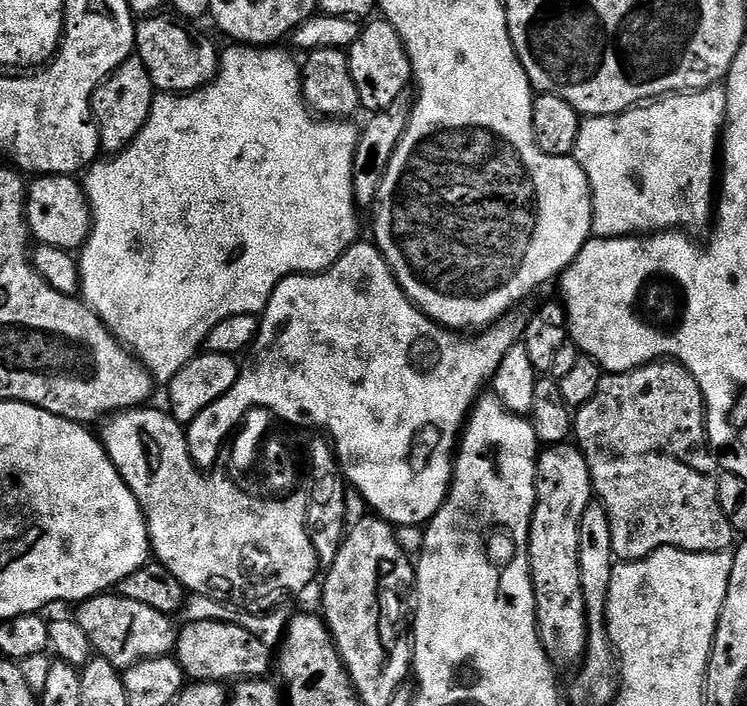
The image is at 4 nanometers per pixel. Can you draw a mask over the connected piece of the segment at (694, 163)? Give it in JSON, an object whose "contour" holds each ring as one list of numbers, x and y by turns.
{"contour":[[713,86,694,92,677,92,670,96,662,96,643,106,629,108,616,116,590,116,581,119,580,129,576,138,574,158,588,179,592,191,592,231,597,237,601,236,639,236,654,232,669,230,692,230,688,228,709,227,714,216,714,193,718,188,718,149,722,144,722,129,726,114,726,98,724,88]]}

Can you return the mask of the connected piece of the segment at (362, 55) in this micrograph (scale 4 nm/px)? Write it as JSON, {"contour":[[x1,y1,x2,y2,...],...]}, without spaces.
{"contour":[[369,19,361,27,360,37,347,49,347,53,350,74,354,78,354,86,358,86,360,106,365,113,384,112,391,104,401,99,399,96,407,90,408,83,413,83,412,63,398,30,394,30,389,20]]}

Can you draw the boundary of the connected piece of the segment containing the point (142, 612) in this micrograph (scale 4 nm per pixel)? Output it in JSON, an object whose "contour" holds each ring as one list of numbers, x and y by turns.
{"contour":[[117,594,91,596,75,605,74,612,75,622,92,643,95,655,118,669,123,670,143,660,158,658,165,655,166,649,176,647,177,629,172,628,172,620,158,610,131,601,130,598]]}

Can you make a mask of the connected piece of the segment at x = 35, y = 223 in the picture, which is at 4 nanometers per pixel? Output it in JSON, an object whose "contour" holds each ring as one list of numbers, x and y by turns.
{"contour":[[40,174,26,188,26,219,29,233,39,243,65,250,79,250,88,241,90,209,88,195,75,175,49,176]]}

